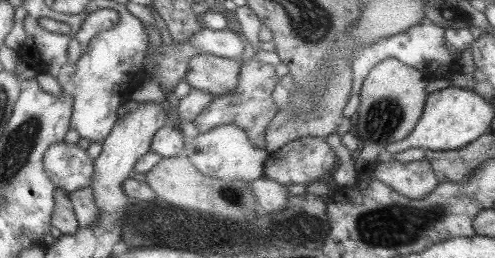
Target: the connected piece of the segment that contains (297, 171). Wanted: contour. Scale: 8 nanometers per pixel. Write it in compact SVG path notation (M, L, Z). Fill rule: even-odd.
M304 137L286 143L280 150L269 152L264 163L263 176L284 184L308 184L326 179L336 169L337 158L324 138Z

